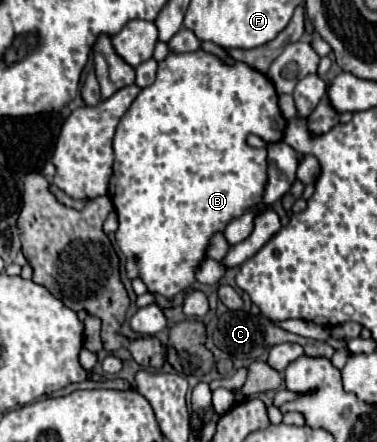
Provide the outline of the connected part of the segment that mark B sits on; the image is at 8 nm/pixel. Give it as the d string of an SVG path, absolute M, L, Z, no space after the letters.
M204 50L184 52L184 54L170 52L162 62L158 62L158 76L156 76L154 84L144 88L136 96L136 100L132 102L132 106L128 108L128 112L120 120L116 136L114 136L114 144L112 144L112 148L114 148L114 174L110 180L108 194L110 194L110 200L112 200L116 214L118 214L118 220L120 220L120 226L116 230L116 242L126 256L128 276L130 278L140 276L150 292L162 294L162 296L174 296L174 294L190 288L196 280L194 270L204 260L204 250L208 246L210 236L214 232L222 232L230 220L242 216L250 206L258 204L262 198L264 184L266 184L266 148L248 146L246 144L248 134L256 134L264 142L278 142L278 140L282 140L284 128L286 128L286 120L278 108L278 94L276 94L270 78L266 74L260 74L258 70L252 70L250 66L244 66L244 62L226 64L216 54L208 54Z

